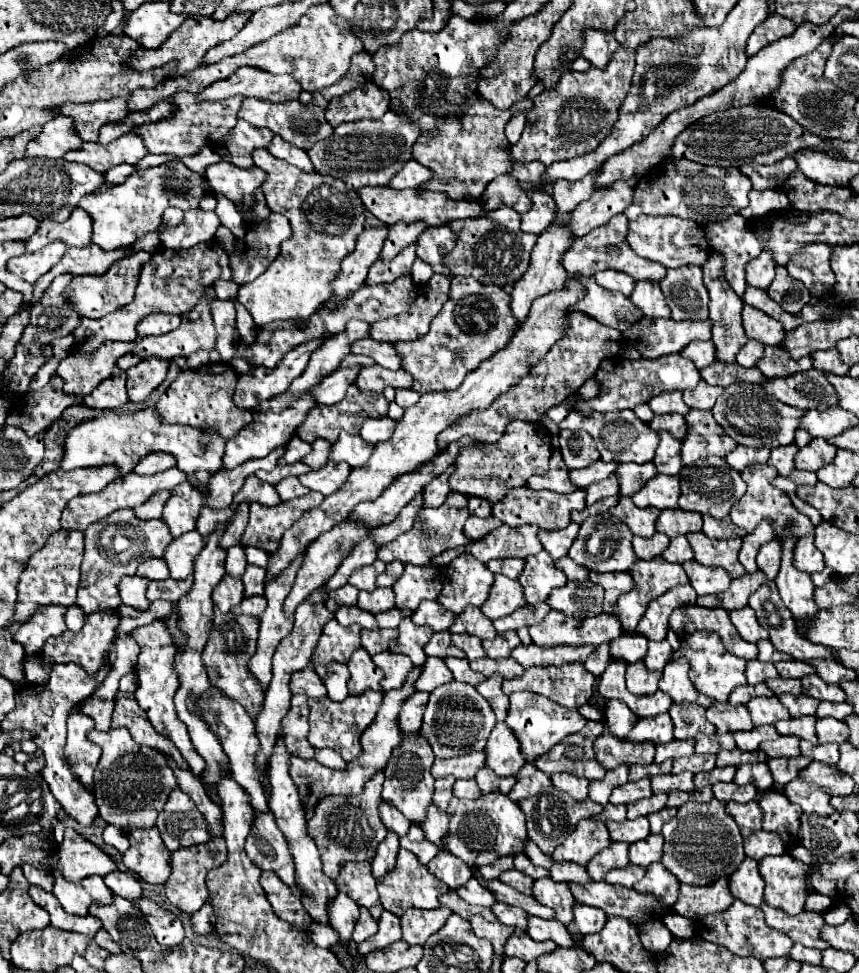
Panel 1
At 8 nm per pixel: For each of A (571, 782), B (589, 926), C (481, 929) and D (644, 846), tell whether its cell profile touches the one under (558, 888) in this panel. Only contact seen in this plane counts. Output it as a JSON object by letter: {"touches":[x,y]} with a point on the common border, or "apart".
{"A":"apart","B":{"touches":[573,914]},"C":"apart","D":"apart"}

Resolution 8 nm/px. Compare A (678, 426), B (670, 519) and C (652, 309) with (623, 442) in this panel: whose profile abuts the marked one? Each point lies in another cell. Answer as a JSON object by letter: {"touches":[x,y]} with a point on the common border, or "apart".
{"A":{"touches":[652,428]},"B":"apart","C":"apart"}

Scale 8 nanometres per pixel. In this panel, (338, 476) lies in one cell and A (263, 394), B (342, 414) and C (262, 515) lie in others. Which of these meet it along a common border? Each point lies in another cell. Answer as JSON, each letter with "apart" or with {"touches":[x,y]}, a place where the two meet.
{"A":"apart","B":"apart","C":{"touches":[317,492]}}

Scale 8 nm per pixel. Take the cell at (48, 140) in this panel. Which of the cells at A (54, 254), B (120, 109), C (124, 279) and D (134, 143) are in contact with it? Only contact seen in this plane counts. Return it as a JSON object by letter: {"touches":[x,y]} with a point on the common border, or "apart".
{"A":"apart","B":{"touches":[73,125]},"C":"apart","D":{"touches":[74,149]}}

